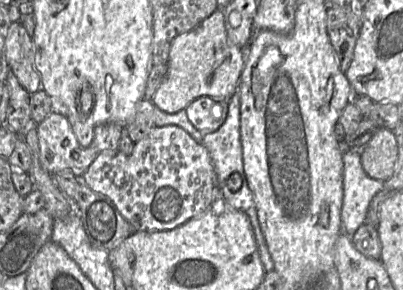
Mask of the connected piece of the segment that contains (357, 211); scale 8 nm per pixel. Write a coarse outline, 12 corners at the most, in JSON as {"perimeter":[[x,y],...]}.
{"perimeter":[[346,149],[342,232],[365,223],[384,182],[366,174],[360,150]]}

